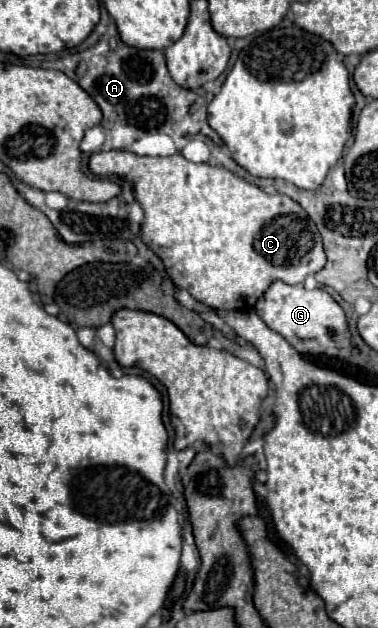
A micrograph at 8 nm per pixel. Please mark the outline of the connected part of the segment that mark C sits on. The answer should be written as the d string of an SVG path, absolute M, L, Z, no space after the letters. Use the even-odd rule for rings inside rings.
M110 150L110 152L96 152L90 156L90 162L88 162L88 168L92 174L96 176L122 176L126 180L132 182L134 186L134 196L138 200L138 204L142 206L144 210L144 222L140 226L140 232L142 232L142 242L160 256L170 280L174 282L174 286L178 288L184 288L188 290L198 302L210 306L210 308L222 308L222 310L250 310L254 308L254 302L268 290L268 286L274 282L274 280L282 280L286 284L300 284L304 282L304 278L308 274L316 274L324 268L326 264L326 254L322 250L322 238L314 226L314 222L310 220L310 216L302 210L302 206L298 202L294 202L292 198L284 196L284 194L266 194L264 190L260 190L258 186L254 184L248 184L246 180L234 176L232 172L228 172L226 168L222 166L210 166L210 164L194 164L190 160L186 160L180 152L178 154L172 154L172 156L166 156L166 158L152 158L152 156L138 156L138 154L132 154L132 152L126 152L126 150Z

